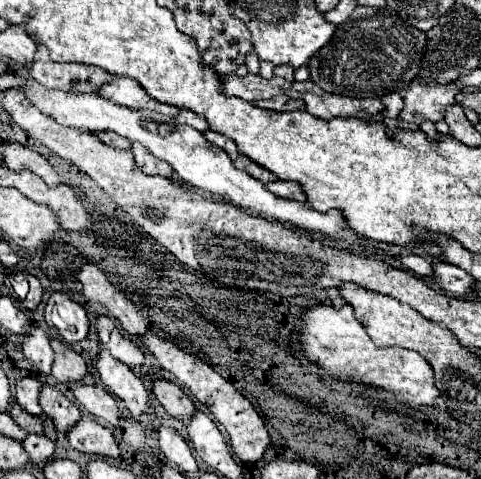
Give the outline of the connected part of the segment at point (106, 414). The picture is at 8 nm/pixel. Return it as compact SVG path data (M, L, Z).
M93 384L93 386L77 386L73 390L73 398L77 400L77 404L87 410L91 416L95 416L97 420L103 420L109 426L115 426L119 422L119 408L115 398L101 386Z

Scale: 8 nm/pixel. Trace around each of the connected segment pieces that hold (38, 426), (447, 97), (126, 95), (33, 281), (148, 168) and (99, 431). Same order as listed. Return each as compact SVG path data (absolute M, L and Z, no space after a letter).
M17 404L13 406L13 410L9 408L9 414L11 414L11 418L25 430L25 432L33 432L33 434L43 434L43 436L47 436L47 438L51 438L51 440L55 440L55 436L57 436L57 432L55 432L55 426L53 426L53 422L51 422L51 418L49 416L45 416L45 414L41 414L41 416L31 416L31 414L27 414L25 410L21 410Z
M413 80L405 92L405 108L399 118L413 124L421 124L423 120L439 122L443 120L445 108L455 104L457 92L461 92L457 82L449 86L425 86L423 82Z
M125 76L109 78L109 82L105 82L105 86L101 86L101 90L97 90L97 94L113 100L115 104L133 108L133 110L145 108L145 110L167 114L167 116L175 116L179 112L177 106L169 106L169 104L161 104L161 102L153 100L133 78L125 78Z
M23 272L23 276L25 276L27 282L29 282L29 292L27 292L27 298L21 300L21 304L23 304L25 308L33 310L33 308L37 308L39 302L41 302L43 288L41 288L41 282L39 282L35 276L31 276L31 274L27 274L27 272Z
M133 144L131 150L133 150L133 156L135 156L137 166L145 174L151 174L151 176L167 176L167 178L173 176L173 168L167 162L161 162L153 154L149 154L149 150L145 150L141 144Z
M81 416L79 422L67 430L65 436L75 450L85 452L89 456L103 456L103 458L119 456L119 446L113 434L89 416Z

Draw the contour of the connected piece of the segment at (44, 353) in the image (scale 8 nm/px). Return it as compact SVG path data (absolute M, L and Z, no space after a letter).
M31 328L29 334L25 334L25 338L21 342L21 350L23 350L25 358L31 360L41 374L51 372L53 350L49 344L49 336L43 328Z

